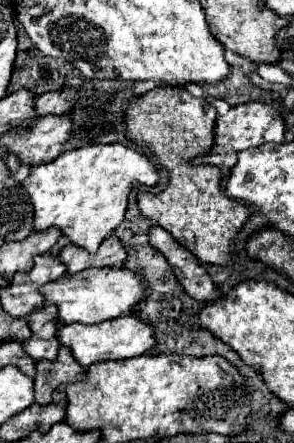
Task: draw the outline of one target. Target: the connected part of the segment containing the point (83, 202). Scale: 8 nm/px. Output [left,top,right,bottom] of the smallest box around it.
[22,144,158,254]

